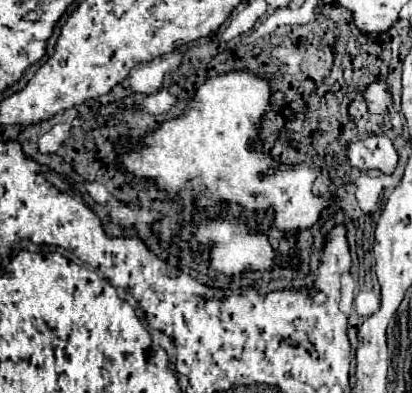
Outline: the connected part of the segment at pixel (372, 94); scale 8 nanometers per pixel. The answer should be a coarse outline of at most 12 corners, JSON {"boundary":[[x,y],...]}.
{"boundary":[[382,78],[364,92],[370,112],[384,114],[392,96]]}

